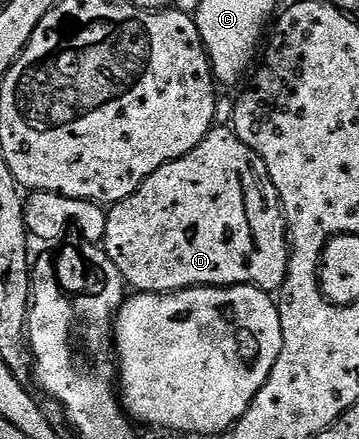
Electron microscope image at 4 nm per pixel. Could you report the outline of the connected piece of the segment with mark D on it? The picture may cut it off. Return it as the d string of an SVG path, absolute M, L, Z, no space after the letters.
M213 128L204 136L201 144L197 144L197 148L193 148L185 156L174 158L169 164L157 168L157 172L150 174L139 185L137 192L133 192L133 196L114 203L107 210L107 223L101 249L109 256L109 260L113 260L113 264L121 272L124 283L128 287L135 286L131 288L145 294L169 294L176 290L188 290L190 286L258 286L261 290L279 292L283 289L283 281L287 275L291 255L287 218L283 215L283 206L279 202L277 188L273 188L273 180L269 180L269 172L265 168L261 156L257 156L257 152L253 152L253 148L249 148L249 144L241 141L231 128Z

